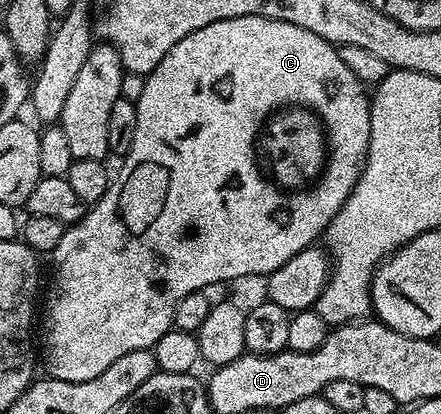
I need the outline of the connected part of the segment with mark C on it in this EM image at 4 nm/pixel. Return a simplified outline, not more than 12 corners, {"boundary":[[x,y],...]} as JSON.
{"boundary":[[181,38],[64,227],[41,360],[89,382],[266,278],[367,161],[340,49]]}

